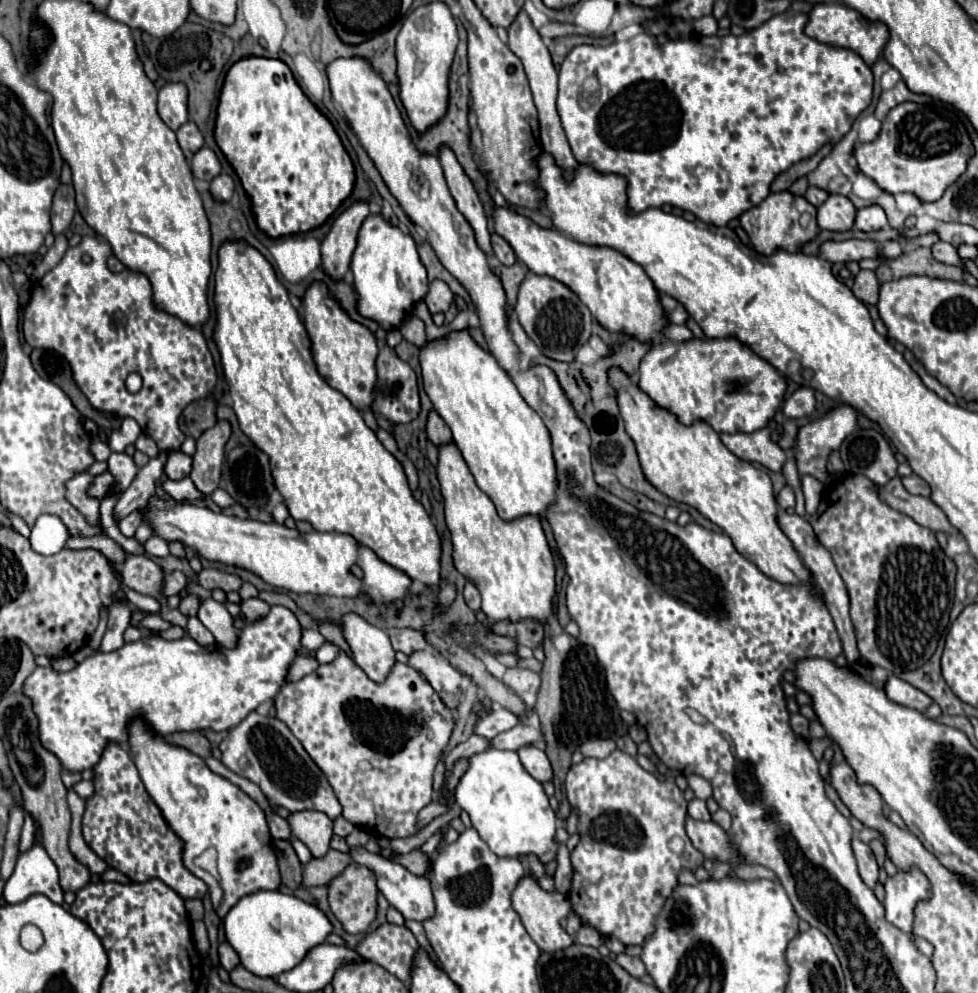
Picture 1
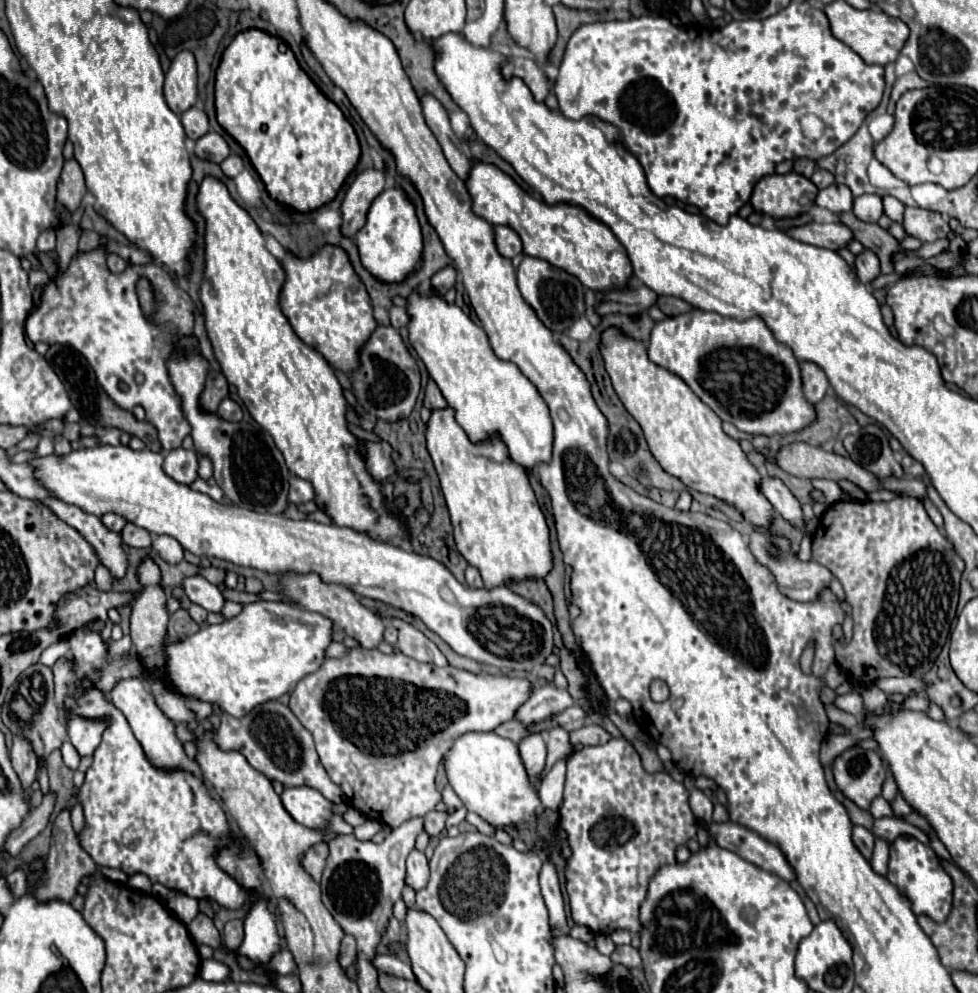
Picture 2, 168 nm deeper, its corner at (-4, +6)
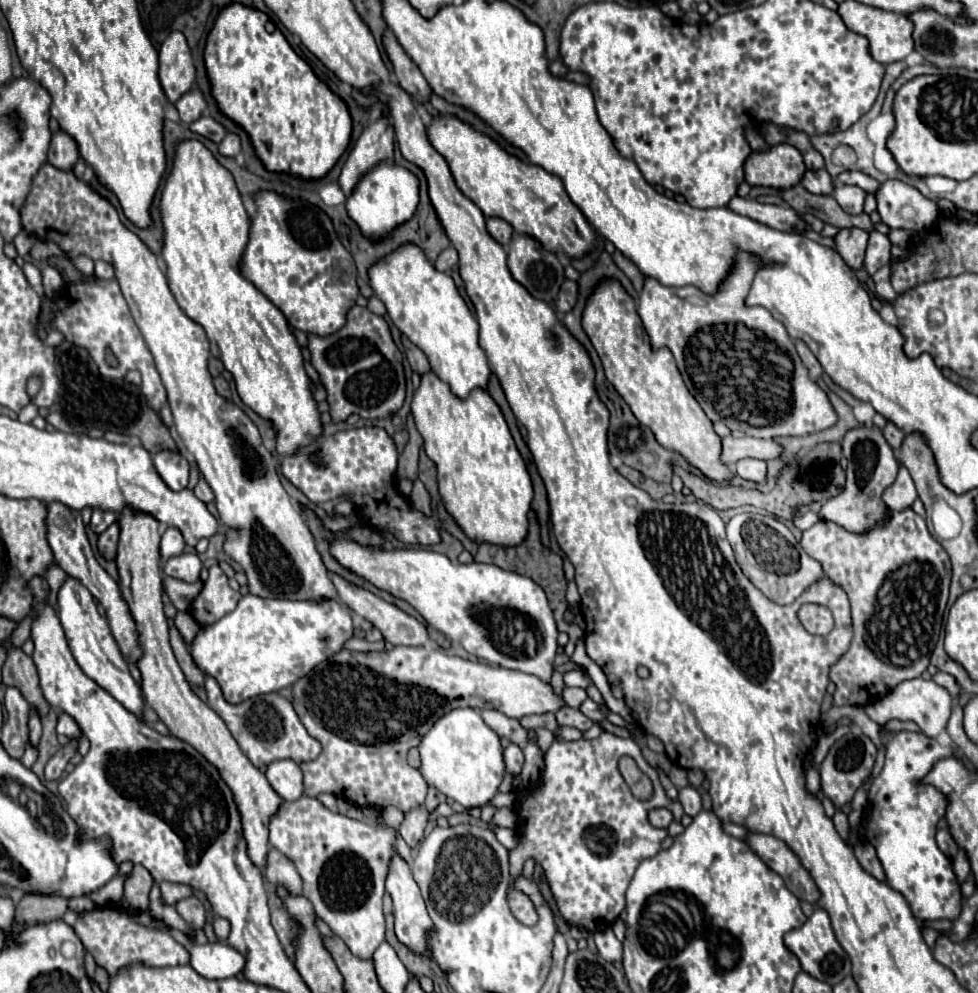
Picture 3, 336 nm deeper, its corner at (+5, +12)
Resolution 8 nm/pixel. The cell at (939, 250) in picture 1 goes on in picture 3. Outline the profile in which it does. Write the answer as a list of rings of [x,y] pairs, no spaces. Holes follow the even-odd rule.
[[[885,180],[879,184],[877,192],[877,212],[889,228],[905,228],[919,232],[929,228],[937,218],[937,204],[925,198],[915,186],[909,186],[901,180]],[[909,210],[909,214],[903,214]]]

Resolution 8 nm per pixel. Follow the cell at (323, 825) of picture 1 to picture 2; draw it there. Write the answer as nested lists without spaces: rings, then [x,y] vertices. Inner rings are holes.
[[[308,786],[286,788],[282,804],[298,824],[312,830],[324,830],[334,814],[344,814],[349,807],[347,803],[332,804],[318,790]]]

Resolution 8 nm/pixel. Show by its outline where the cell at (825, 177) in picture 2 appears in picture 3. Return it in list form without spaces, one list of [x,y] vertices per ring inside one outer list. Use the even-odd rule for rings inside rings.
[[[813,146],[803,154],[803,158],[805,158],[805,166],[807,166],[809,170],[819,170],[819,168],[823,168],[823,156],[821,156]]]

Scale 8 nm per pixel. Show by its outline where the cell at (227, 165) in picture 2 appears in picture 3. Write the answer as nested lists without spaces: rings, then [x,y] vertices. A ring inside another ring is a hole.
[[[229,132],[229,134],[225,136],[225,140],[219,144],[219,152],[221,152],[223,156],[237,156],[239,150],[241,150],[241,140],[239,140],[237,134],[231,134],[231,132]]]

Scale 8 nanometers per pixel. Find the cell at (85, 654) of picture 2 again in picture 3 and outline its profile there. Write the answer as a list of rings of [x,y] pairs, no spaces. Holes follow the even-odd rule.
[[[67,576],[57,592],[57,612],[59,620],[63,622],[63,630],[69,642],[69,648],[73,652],[73,658],[81,666],[81,670],[93,678],[101,688],[105,688],[115,700],[119,700],[127,710],[137,714],[143,720],[143,694],[139,684],[133,680],[125,658],[121,656],[107,620],[99,616],[97,606],[93,602],[91,592],[81,584],[81,580]]]

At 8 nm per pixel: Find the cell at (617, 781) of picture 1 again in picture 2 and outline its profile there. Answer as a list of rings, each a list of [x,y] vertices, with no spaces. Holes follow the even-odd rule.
[[[612,738],[610,742],[602,744],[602,746],[586,746],[578,752],[572,752],[566,758],[566,766],[568,766],[568,774],[566,774],[566,788],[564,788],[564,802],[560,806],[560,824],[568,834],[568,842],[572,848],[572,856],[568,858],[566,864],[566,890],[568,890],[569,905],[571,917],[574,918],[576,924],[590,928],[592,932],[604,932],[610,934],[612,930],[624,928],[630,934],[638,934],[640,930],[640,922],[638,922],[638,910],[642,904],[642,898],[646,898],[646,886],[650,884],[650,878],[654,878],[654,874],[666,866],[666,864],[676,864],[676,848],[684,846],[688,840],[692,840],[698,832],[698,822],[688,806],[688,796],[690,792],[686,790],[686,786],[682,782],[676,782],[674,778],[670,778],[670,774],[660,772],[660,774],[648,774],[642,768],[640,756],[638,752],[632,748],[632,744],[626,738]]]

